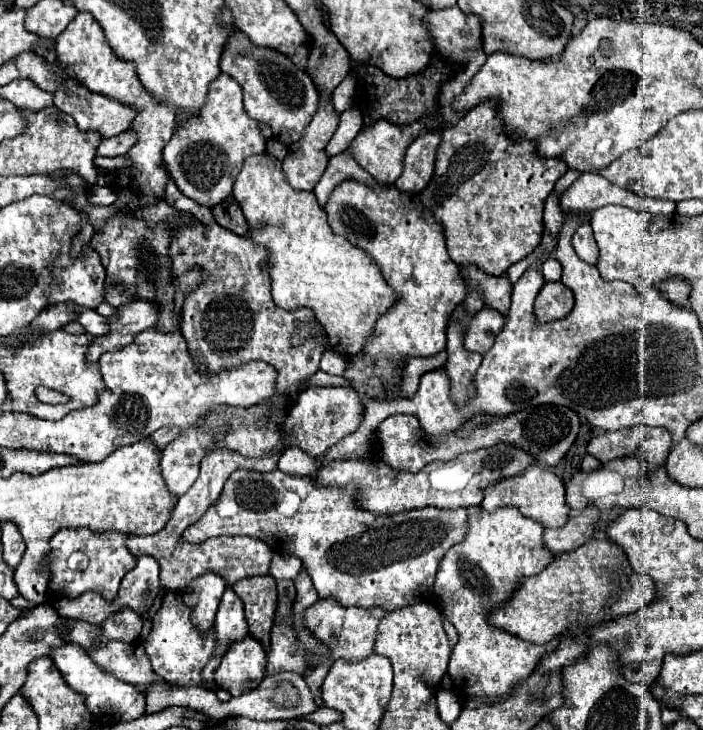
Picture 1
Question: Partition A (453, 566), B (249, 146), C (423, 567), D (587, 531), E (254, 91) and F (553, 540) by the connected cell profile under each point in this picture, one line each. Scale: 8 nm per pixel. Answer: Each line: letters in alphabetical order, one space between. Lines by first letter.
A
B
C
D F
E

